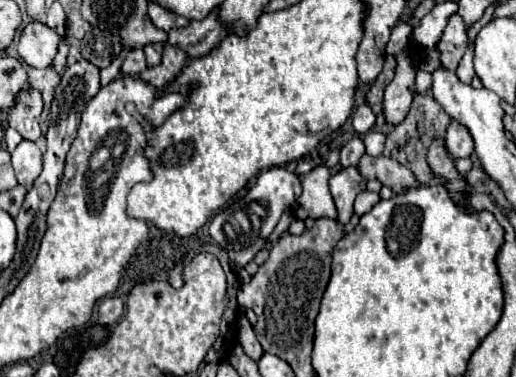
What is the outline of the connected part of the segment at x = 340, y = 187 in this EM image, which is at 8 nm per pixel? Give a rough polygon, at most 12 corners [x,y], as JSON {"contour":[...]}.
{"contour":[[356,167],[330,177],[330,191],[342,225],[352,217],[358,193],[366,179]]}

